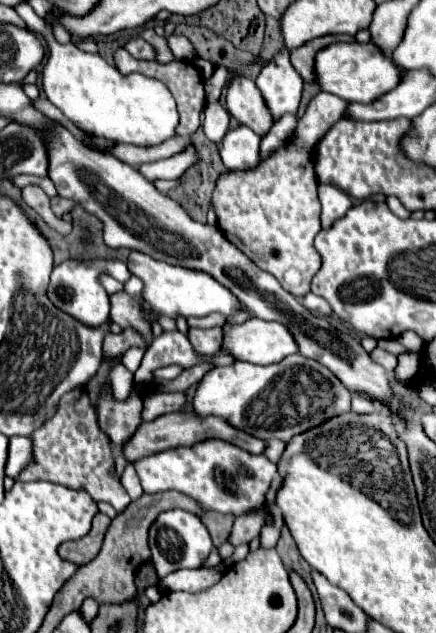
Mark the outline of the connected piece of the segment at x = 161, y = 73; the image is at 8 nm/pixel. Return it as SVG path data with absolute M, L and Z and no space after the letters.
M118 48L114 52L114 62L116 62L116 68L120 70L120 74L132 74L132 72L138 72L138 74L144 74L148 78L156 78L160 82L164 82L168 86L168 90L172 92L176 104L178 104L178 114L180 114L180 122L176 126L176 134L178 136L192 136L198 126L200 126L200 112L204 108L204 102L206 102L206 94L204 94L204 78L202 74L198 72L198 68L194 66L194 62L180 62L180 60L172 60L172 62L166 62L166 64L160 64L160 62L146 62L146 60L136 60L132 58L124 48Z

